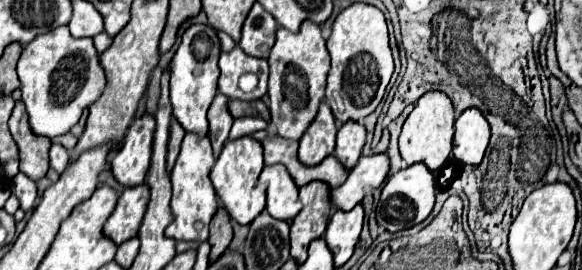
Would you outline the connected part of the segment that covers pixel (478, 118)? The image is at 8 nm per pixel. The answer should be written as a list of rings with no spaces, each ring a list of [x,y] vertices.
[[[476,109],[464,111],[456,119],[456,133],[452,139],[452,159],[464,165],[480,165],[488,147],[490,127],[484,115]]]

